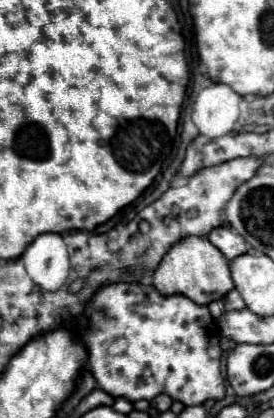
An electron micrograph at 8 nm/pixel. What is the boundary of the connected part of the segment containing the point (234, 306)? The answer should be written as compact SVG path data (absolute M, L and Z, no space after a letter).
M233 289L231 293L227 293L227 297L223 297L223 303L225 303L225 309L227 311L239 311L239 309L245 307L245 301L237 293L237 289Z

